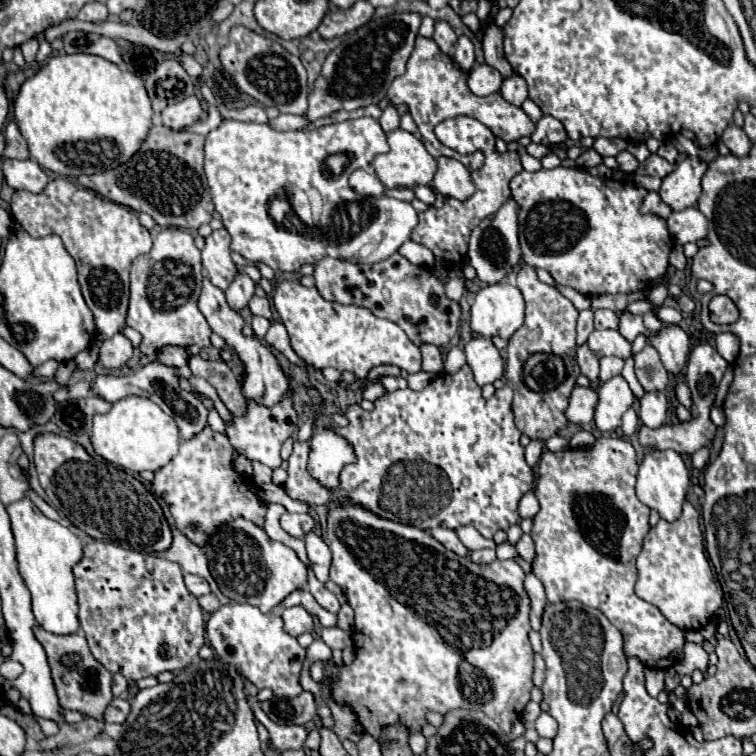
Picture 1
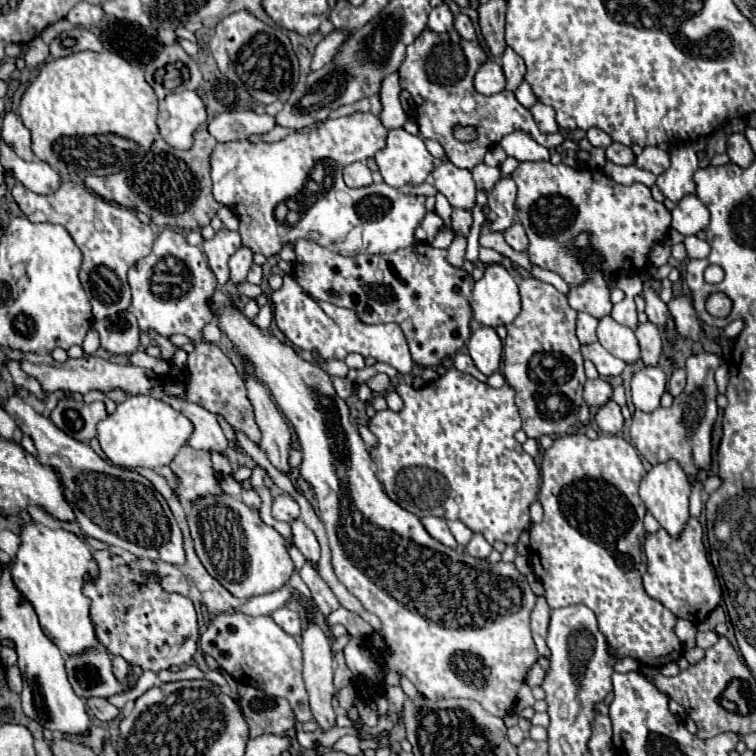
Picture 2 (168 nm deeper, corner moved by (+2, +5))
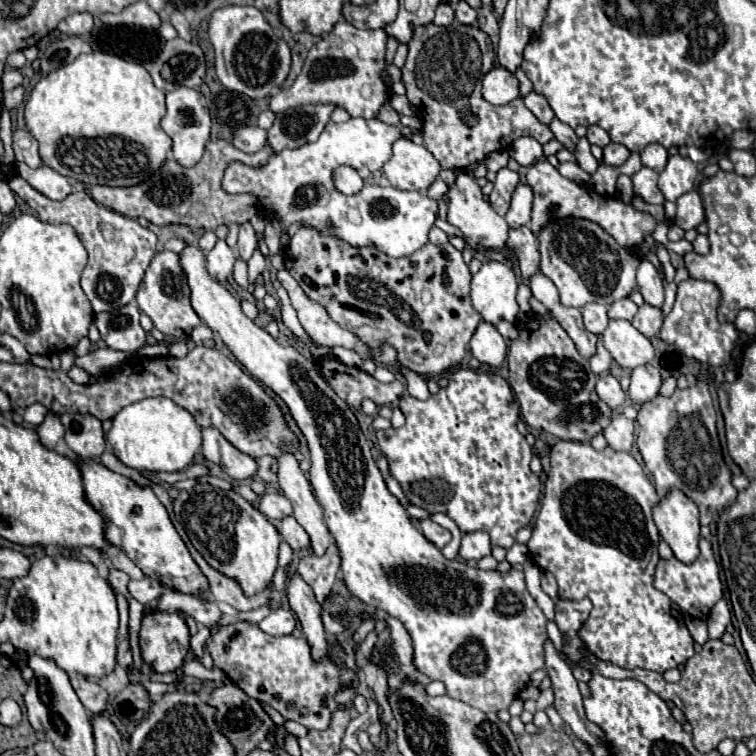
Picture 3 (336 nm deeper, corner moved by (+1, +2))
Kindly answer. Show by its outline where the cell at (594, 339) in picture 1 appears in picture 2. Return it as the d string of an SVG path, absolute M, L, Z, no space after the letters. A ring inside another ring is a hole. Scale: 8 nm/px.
M610 315L600 319L598 341L608 353L626 363L636 363L640 359L640 345L634 331L626 325L618 325Z

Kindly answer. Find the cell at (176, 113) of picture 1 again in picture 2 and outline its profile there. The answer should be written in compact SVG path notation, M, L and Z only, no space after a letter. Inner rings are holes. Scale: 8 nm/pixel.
M196 91L172 93L160 103L158 129L174 149L190 149L194 131L206 123L206 105Z

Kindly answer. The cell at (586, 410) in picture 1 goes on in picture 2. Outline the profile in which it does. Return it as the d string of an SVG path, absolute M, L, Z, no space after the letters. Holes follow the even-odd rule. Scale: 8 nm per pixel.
M598 377L598 379L588 379L584 385L584 399L590 407L600 407L612 397L612 385Z

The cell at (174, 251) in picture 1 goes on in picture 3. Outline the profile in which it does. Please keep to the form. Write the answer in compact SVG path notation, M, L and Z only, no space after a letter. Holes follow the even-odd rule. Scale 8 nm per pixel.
M161 250L153 256L153 260L139 284L137 304L139 304L139 310L153 320L155 328L173 340L189 338L193 328L197 328L201 324L201 318L197 316L197 312L191 306L191 290L187 284L187 276L181 268L179 254L175 254L171 250Z

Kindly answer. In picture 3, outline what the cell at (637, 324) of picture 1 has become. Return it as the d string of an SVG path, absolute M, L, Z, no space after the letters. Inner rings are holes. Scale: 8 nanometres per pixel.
M623 298L609 306L609 318L623 318L631 322L635 314L637 314L637 306L629 298Z

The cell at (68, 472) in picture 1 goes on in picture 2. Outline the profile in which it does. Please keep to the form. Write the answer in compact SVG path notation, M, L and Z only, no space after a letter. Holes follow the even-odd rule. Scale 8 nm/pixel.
M20 395L6 397L2 401L2 407L16 421L16 425L32 437L38 449L38 459L44 465L50 465L58 473L62 473L66 499L76 513L78 525L88 537L108 541L108 533L112 533L132 545L154 549L154 561L164 561L172 565L186 563L180 527L162 495L152 487L146 477L132 469L122 469L106 463L92 451L88 443L68 437L50 419L36 413Z

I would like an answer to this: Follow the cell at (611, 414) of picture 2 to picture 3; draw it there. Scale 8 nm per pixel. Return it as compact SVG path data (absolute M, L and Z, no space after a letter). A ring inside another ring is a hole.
M615 414L609 426L605 428L605 438L611 448L627 452L631 450L631 444L633 444L633 430L635 430L633 420L627 420L623 414Z

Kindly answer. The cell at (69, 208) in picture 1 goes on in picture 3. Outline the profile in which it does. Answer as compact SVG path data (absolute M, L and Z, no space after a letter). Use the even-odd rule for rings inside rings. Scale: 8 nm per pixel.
M19 174L9 180L9 188L37 212L39 220L47 224L73 226L85 250L89 252L89 262L81 274L81 288L87 294L95 314L123 308L125 304L135 300L135 292L147 270L147 264L157 252L157 236L149 228L143 228L137 220L127 218L115 210L97 206L93 198L83 190L75 190L67 198L55 202L31 188Z

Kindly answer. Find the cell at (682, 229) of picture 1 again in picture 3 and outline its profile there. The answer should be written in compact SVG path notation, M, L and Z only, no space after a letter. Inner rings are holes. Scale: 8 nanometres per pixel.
M695 190L683 194L683 196L677 200L675 224L687 232L687 230L697 228L703 220L705 220L705 216L703 216L703 204L701 204L699 194L697 194Z

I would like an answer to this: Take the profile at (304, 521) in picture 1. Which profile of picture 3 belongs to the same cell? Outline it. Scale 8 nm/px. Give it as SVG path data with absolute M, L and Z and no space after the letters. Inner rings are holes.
M267 492L261 496L259 510L269 518L269 520L283 520L293 514L291 502L281 494L281 492Z

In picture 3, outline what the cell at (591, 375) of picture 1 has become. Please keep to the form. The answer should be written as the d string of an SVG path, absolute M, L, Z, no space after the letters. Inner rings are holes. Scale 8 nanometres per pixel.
M587 304L583 310L583 324L589 332L593 334L601 334L609 322L609 316L607 316L607 308L601 306L601 304Z

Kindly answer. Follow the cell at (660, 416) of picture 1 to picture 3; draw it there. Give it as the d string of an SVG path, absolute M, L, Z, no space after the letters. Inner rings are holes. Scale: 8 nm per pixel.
M645 364L645 366L639 366L633 370L631 386L629 386L627 394L635 406L643 406L645 402L653 400L659 394L659 388L661 388L659 370L651 364Z

